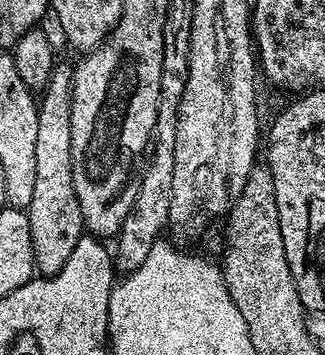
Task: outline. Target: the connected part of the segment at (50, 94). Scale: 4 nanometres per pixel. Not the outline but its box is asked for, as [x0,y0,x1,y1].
[26,62,86,276]

